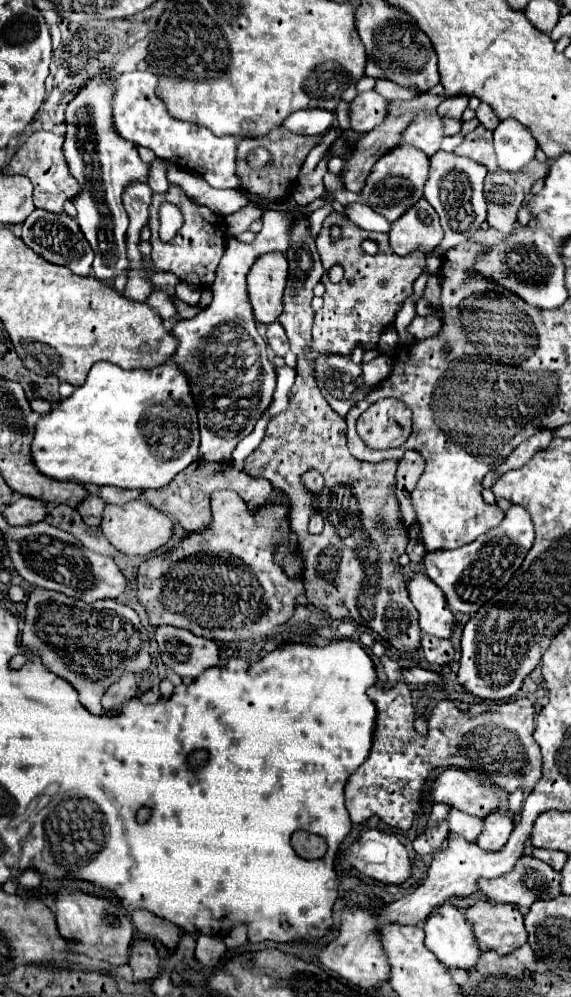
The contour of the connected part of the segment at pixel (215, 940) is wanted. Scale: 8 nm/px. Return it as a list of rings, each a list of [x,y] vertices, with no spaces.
[[[200,935],[196,945],[196,959],[208,967],[214,967],[218,959],[224,955],[226,945],[218,935]]]

